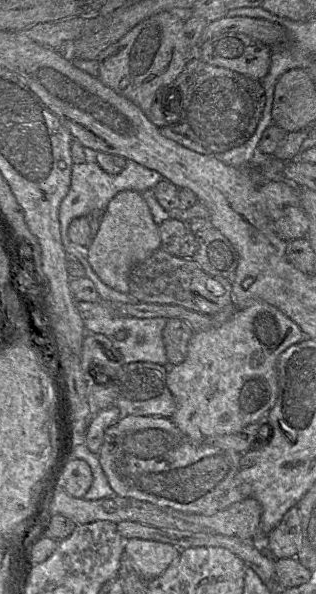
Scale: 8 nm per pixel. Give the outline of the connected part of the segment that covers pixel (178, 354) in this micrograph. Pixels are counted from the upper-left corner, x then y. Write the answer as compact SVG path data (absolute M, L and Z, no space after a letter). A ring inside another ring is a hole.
M167 319L162 331L162 340L170 366L182 363L188 351L188 343L194 330L189 324L179 319Z

